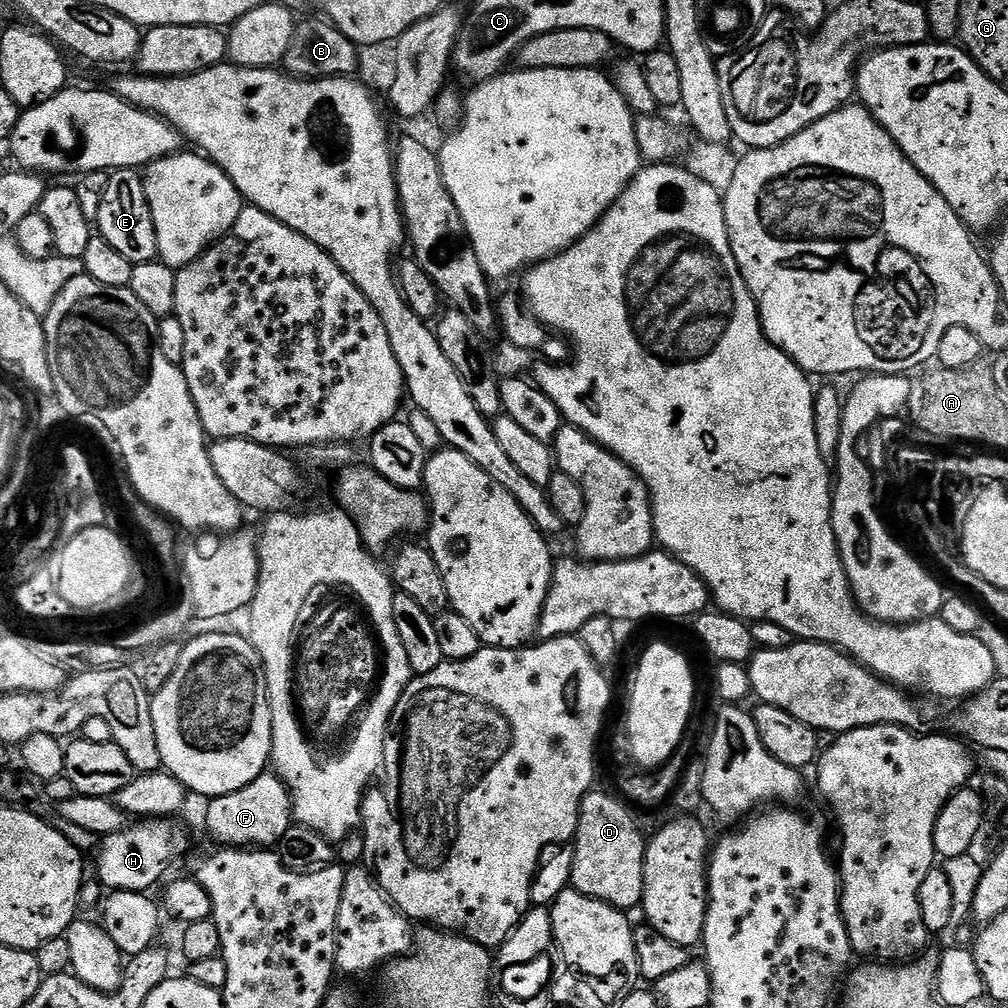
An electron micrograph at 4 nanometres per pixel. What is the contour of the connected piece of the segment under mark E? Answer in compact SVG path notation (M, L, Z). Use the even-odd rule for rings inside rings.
M118 168L111 173L108 185L100 196L100 205L94 212L94 224L98 234L122 254L133 266L157 259L158 234L154 230L154 218L146 198L141 173L134 168Z

